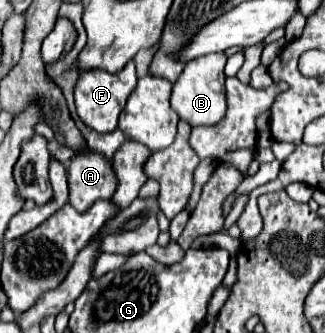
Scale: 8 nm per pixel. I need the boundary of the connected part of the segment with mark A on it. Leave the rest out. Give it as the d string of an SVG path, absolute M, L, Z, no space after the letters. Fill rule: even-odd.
M82 152L70 160L68 166L68 202L78 210L86 212L96 200L112 198L116 192L116 172L110 160L100 152Z

